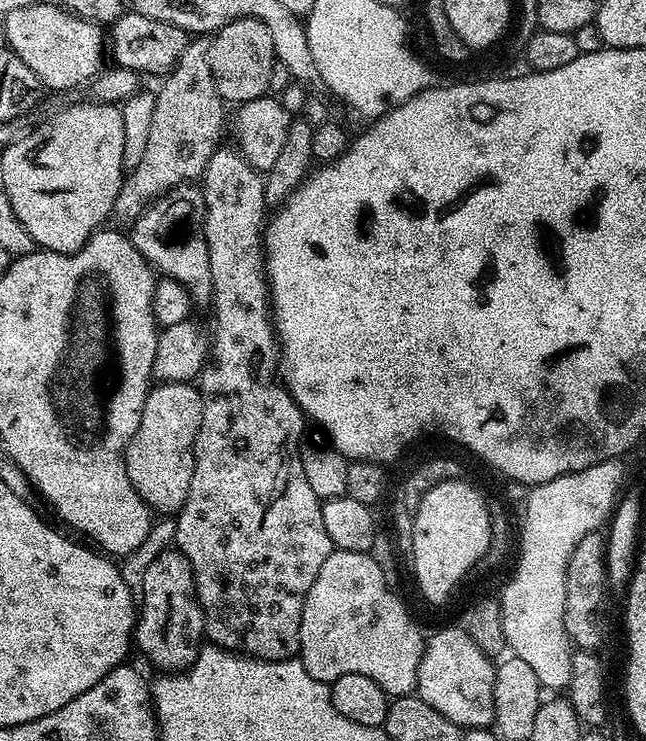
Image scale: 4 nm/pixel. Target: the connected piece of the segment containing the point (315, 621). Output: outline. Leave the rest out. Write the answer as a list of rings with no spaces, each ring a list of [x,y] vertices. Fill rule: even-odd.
[[[337,548],[330,558],[326,558],[326,562],[322,562],[322,570],[318,570],[318,578],[314,578],[314,586],[310,586],[302,606],[298,658],[306,666],[310,678],[315,680],[331,682],[342,678],[342,674],[366,674],[366,678],[374,678],[374,682],[378,682],[378,686],[382,686],[390,698],[410,696],[416,690],[418,666],[426,647],[426,636],[412,621],[399,594],[388,585],[387,574],[374,557],[372,552]]]

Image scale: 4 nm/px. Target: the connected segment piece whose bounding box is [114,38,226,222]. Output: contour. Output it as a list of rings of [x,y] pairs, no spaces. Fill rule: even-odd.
[[[204,38],[189,39],[176,67],[163,77],[164,85],[156,92],[154,123],[150,125],[150,139],[146,142],[142,162],[125,175],[116,199],[115,215],[120,215],[125,222],[141,216],[152,201],[176,184],[199,181],[221,143],[220,131],[226,128],[226,101],[218,94],[214,76],[210,74],[208,45],[209,41]]]

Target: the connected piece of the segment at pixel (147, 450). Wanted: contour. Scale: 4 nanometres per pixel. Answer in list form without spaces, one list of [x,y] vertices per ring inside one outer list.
[[[160,382],[148,393],[138,430],[134,430],[134,438],[130,438],[128,449],[124,451],[124,461],[134,490],[138,490],[153,513],[179,513],[186,502],[186,494],[190,494],[190,478],[194,478],[194,446],[202,426],[203,405],[199,387],[188,382]]]

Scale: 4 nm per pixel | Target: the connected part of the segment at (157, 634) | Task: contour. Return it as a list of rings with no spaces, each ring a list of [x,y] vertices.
[[[171,550],[172,552],[160,552],[152,561],[148,564],[148,569],[144,572],[144,597],[139,597],[138,600],[138,619],[134,629],[134,644],[135,647],[140,647],[140,652],[153,664],[154,667],[160,668],[161,673],[164,674],[179,674],[188,668],[194,661],[196,661],[196,655],[200,652],[202,647],[202,641],[205,639],[204,634],[204,612],[200,609],[200,601],[196,599],[196,583],[192,577],[192,567],[190,562],[179,550]]]

